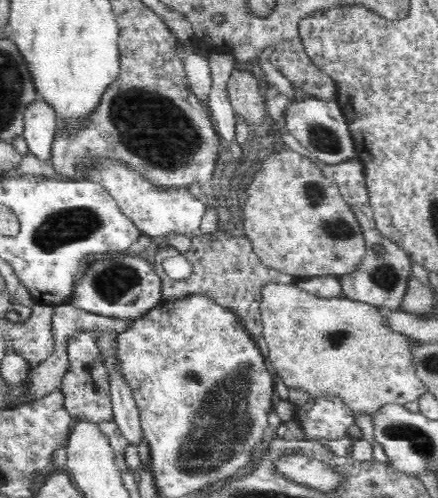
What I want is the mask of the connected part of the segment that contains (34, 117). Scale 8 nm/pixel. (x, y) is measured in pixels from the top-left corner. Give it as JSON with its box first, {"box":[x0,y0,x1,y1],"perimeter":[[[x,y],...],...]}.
{"box":[23,100,59,160],"perimeter":[[[33,100],[23,112],[23,120],[23,134],[29,151],[39,160],[49,160],[55,135],[59,132],[59,117],[55,110],[48,102]]]}

